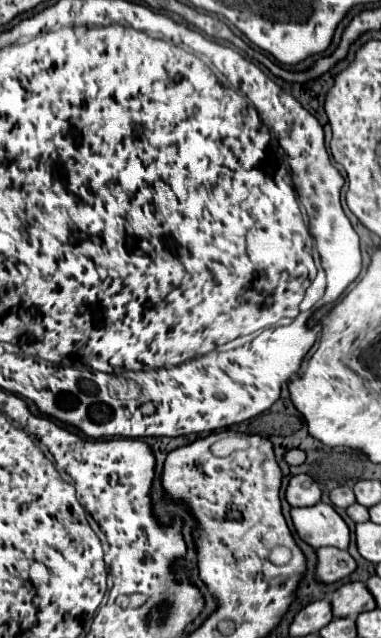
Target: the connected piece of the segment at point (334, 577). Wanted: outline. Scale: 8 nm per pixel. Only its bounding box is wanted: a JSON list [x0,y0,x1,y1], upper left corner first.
[316,547,356,583]

